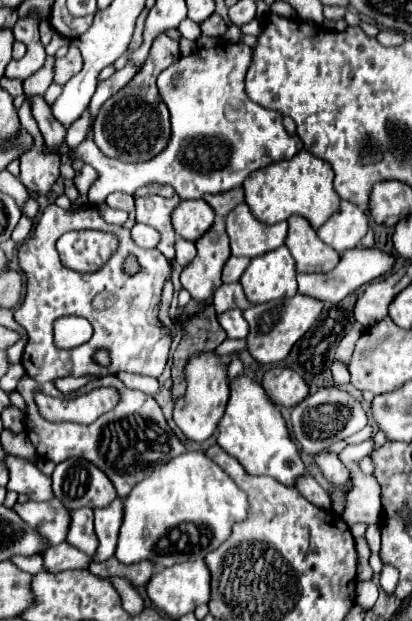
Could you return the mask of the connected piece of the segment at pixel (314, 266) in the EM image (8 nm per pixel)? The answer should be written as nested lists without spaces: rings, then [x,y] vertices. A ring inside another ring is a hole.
[[[292,216],[288,224],[290,228],[288,228],[286,246],[296,260],[298,272],[324,274],[338,264],[340,254],[316,236],[316,230],[308,224],[306,218]]]

